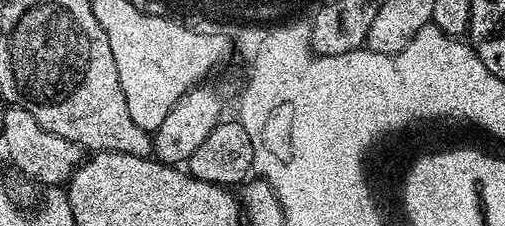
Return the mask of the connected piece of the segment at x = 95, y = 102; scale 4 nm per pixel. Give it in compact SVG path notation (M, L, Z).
M110 77L110 85L102 85L102 93L98 93L98 81L94 81L94 85L90 85L82 97L78 97L78 101L62 105L62 109L42 109L42 113L34 117L48 131L82 146L86 151L127 153L144 158L149 158L152 153L151 134L141 129L132 115L128 115L128 103L118 77Z

